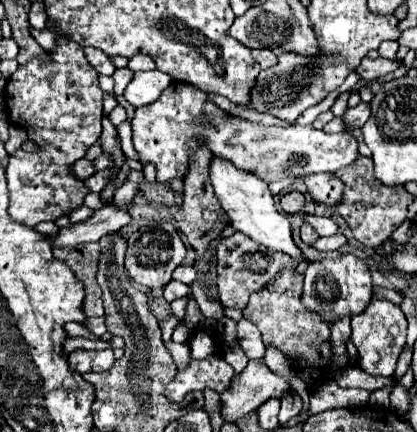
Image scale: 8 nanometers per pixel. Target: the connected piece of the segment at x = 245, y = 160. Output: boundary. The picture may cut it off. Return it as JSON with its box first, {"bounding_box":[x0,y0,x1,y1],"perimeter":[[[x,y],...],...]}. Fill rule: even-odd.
{"bounding_box":[131,82,359,182],"perimeter":[[[173,82],[161,92],[157,102],[137,108],[131,126],[133,146],[139,152],[139,162],[143,166],[153,162],[159,182],[169,182],[171,178],[185,176],[189,156],[195,152],[195,148],[201,146],[199,138],[203,136],[207,148],[215,156],[229,158],[243,170],[263,174],[265,182],[281,180],[287,176],[307,176],[311,172],[335,172],[343,166],[349,166],[359,156],[357,140],[349,132],[327,134],[323,130],[315,130],[313,126],[301,124],[289,128],[269,128],[243,118],[237,118],[237,122],[229,122],[229,118],[225,118],[225,112],[205,98],[205,92],[183,82]],[[197,124],[205,124],[205,128]]]}

